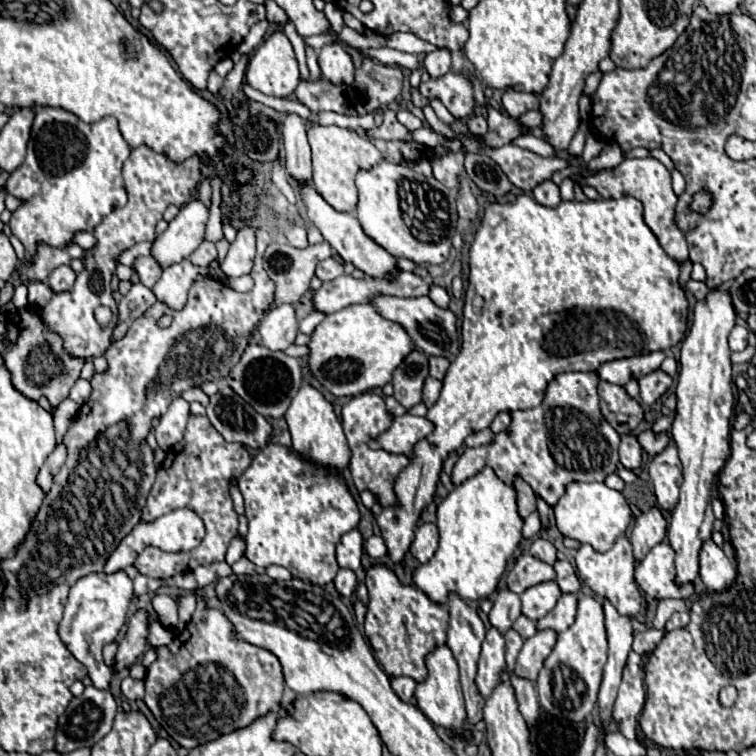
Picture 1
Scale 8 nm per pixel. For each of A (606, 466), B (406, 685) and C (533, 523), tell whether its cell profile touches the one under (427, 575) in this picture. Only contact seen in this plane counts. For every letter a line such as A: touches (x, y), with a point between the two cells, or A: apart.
A: touches (493, 471)
B: apart
C: touches (521, 530)

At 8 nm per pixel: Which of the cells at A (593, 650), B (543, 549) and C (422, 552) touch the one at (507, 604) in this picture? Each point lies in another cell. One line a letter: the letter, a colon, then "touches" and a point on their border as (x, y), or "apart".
A: apart
B: apart
C: apart

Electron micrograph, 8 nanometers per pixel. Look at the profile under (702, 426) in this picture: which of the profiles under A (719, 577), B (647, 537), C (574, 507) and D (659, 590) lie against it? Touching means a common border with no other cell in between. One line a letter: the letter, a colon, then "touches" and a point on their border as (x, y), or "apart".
A: touches (698, 555)
B: touches (666, 531)
C: apart
D: touches (674, 566)

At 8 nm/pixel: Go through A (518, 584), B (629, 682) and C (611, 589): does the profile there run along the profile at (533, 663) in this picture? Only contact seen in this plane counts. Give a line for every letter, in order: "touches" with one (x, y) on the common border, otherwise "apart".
A: apart
B: apart
C: apart

